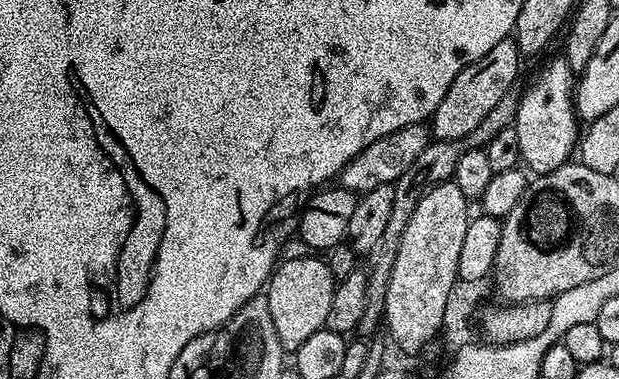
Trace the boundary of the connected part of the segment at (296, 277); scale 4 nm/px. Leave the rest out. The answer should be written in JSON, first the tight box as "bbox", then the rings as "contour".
{"bbox":[265,253,335,353],"contour":[[[303,253],[296,259],[284,258],[271,273],[265,288],[265,298],[269,305],[269,313],[273,316],[273,325],[277,328],[277,337],[281,341],[284,352],[294,353],[301,344],[309,338],[312,333],[324,330],[329,317],[329,304],[333,301],[335,292],[335,278],[326,258],[315,253]]]}

